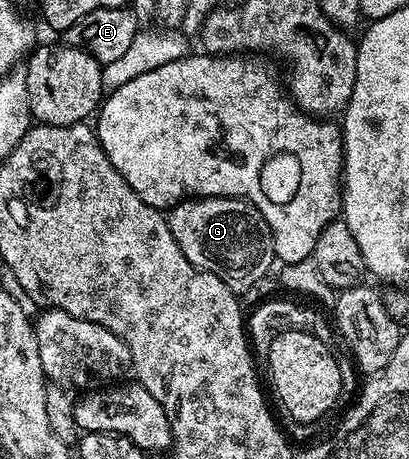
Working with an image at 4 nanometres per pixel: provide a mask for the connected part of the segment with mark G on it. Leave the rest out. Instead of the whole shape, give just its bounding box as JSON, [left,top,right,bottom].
[166,197,273,289]

